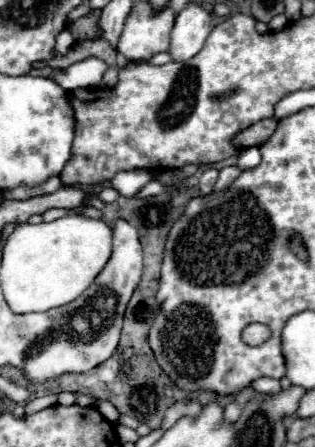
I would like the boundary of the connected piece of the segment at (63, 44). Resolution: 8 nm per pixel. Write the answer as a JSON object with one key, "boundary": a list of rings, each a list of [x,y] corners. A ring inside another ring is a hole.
{"boundary":[[[64,30],[64,32],[60,32],[60,34],[58,34],[56,44],[58,44],[58,54],[60,54],[60,56],[64,56],[64,54],[70,50],[70,46],[74,44],[74,38],[72,38],[72,34],[70,34],[68,30]]]}

